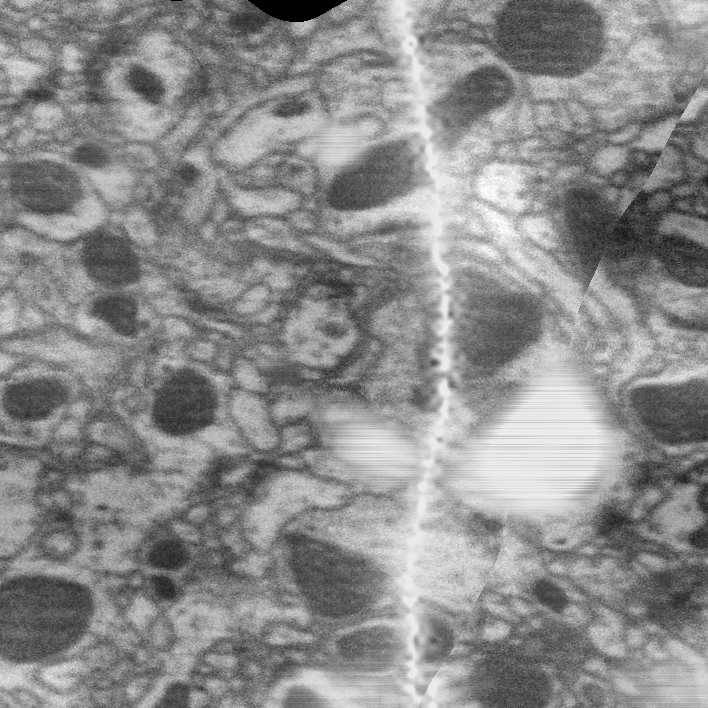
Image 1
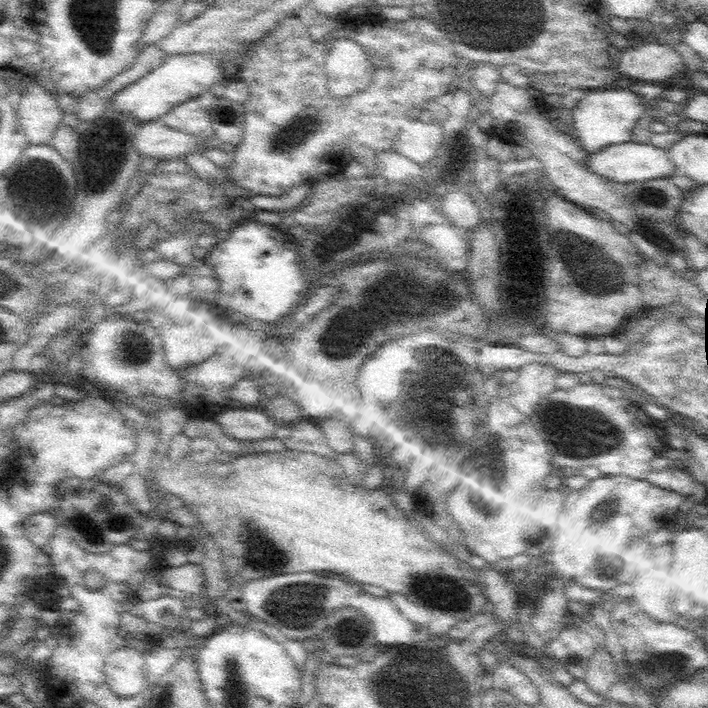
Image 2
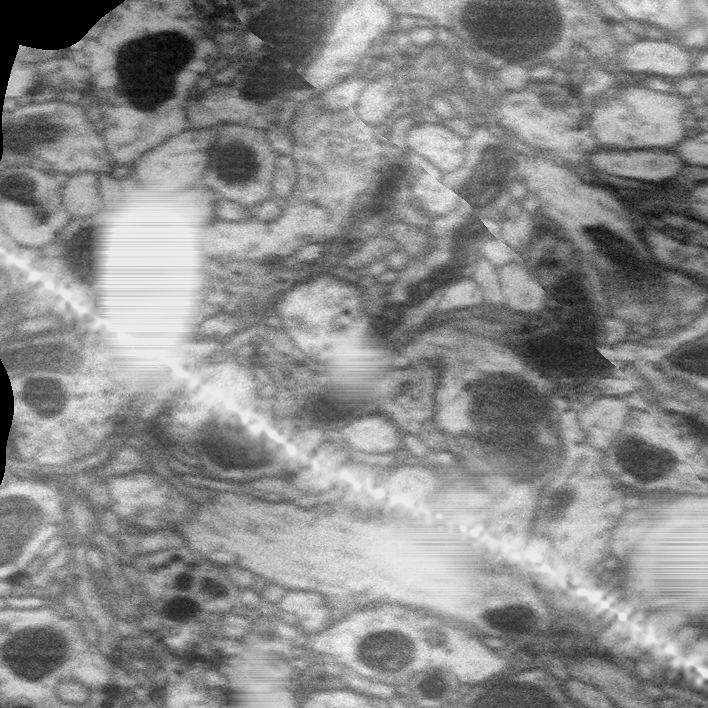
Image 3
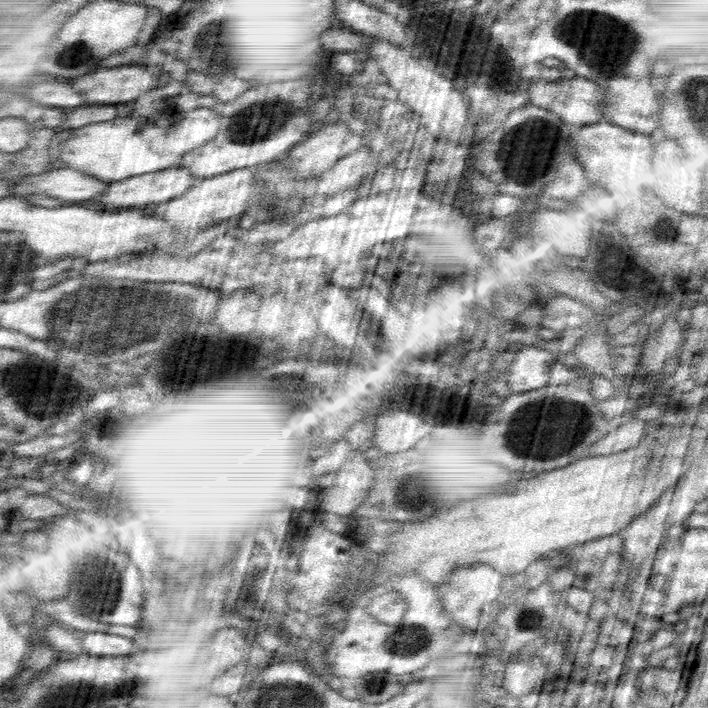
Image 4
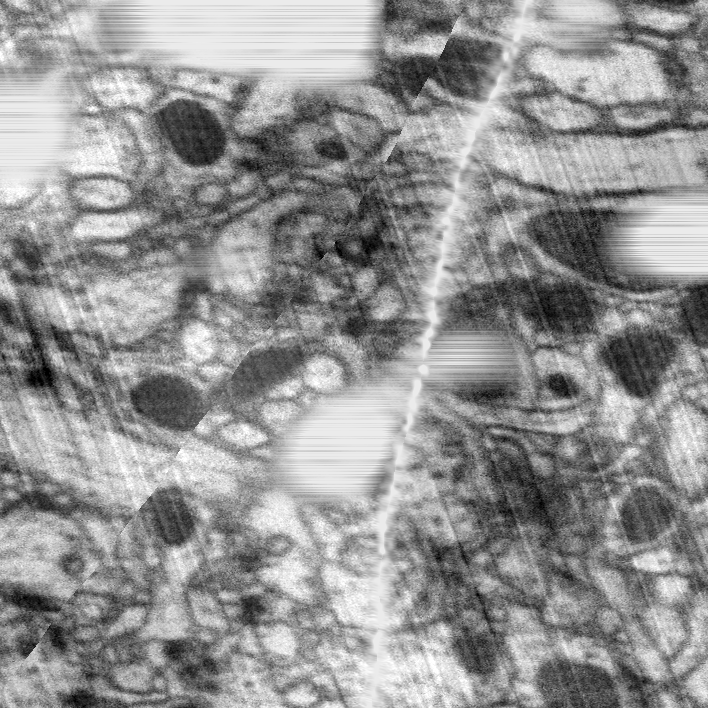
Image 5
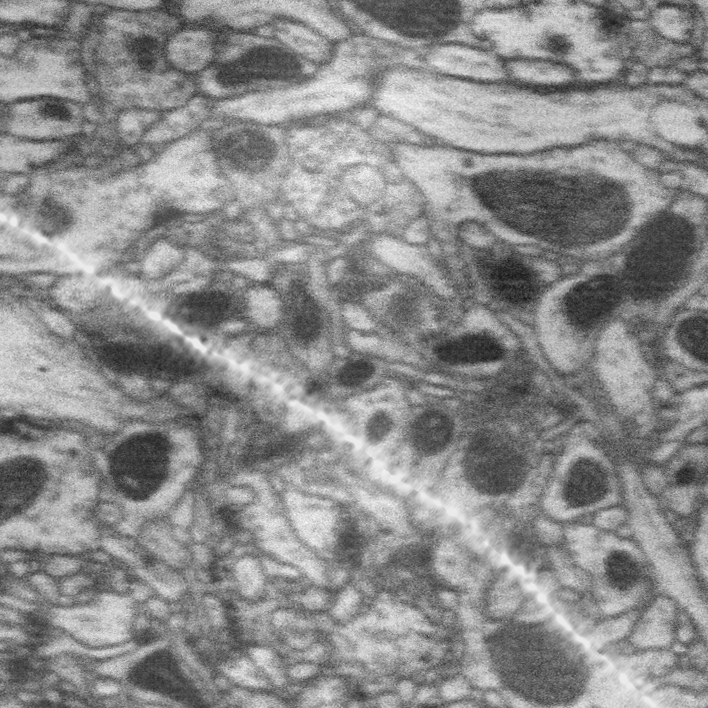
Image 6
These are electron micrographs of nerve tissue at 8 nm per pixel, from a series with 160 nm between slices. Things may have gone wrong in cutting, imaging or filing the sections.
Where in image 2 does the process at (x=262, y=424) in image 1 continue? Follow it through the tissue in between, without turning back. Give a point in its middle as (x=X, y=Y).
(x=185, y=348)

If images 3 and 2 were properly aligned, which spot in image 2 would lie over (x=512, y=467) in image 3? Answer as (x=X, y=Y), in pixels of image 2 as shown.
(x=432, y=435)

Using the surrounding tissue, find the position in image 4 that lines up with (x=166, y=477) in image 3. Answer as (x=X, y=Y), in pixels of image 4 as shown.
(x=618, y=455)

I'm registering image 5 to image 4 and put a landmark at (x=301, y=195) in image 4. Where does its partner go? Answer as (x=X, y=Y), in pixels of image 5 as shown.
(x=441, y=150)

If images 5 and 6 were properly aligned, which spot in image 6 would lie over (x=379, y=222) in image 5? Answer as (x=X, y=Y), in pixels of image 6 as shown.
(x=325, y=162)

